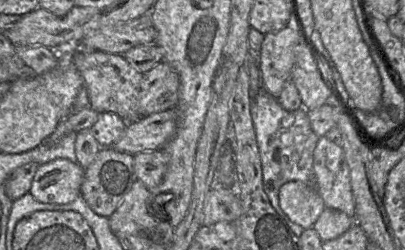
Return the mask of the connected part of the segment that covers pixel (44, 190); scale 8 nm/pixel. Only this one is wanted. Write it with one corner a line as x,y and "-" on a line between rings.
58,158
38,166
29,194
44,204
68,204
80,195
84,169
77,163

